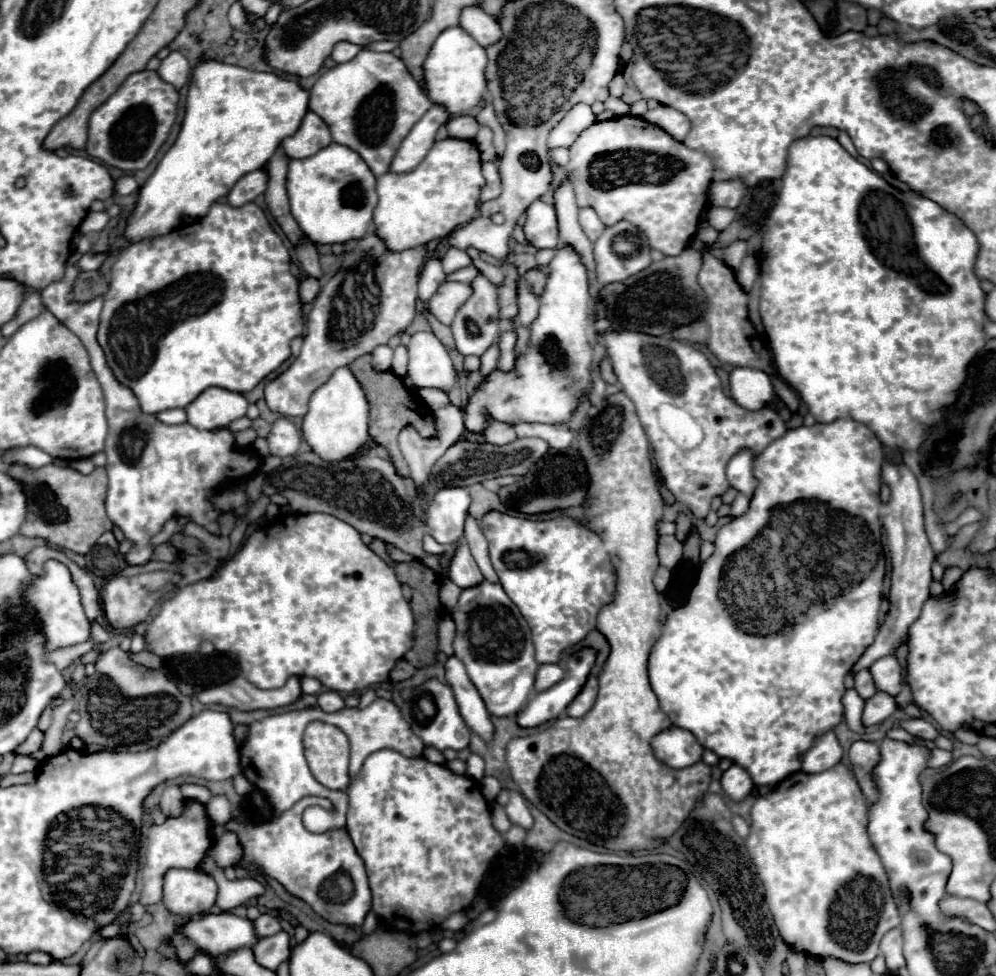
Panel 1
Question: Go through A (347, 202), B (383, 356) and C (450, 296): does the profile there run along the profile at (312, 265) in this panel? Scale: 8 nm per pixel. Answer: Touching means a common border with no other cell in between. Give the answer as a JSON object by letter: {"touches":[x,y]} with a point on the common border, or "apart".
{"A":{"touches":[310,240]},"B":"apart","C":"apart"}

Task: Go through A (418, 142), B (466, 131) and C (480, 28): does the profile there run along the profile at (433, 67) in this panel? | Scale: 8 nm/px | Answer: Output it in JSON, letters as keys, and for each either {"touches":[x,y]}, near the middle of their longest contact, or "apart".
{"A":{"touches":[443,106]},"B":{"touches":[460,114]},"C":{"touches":[471,35]}}

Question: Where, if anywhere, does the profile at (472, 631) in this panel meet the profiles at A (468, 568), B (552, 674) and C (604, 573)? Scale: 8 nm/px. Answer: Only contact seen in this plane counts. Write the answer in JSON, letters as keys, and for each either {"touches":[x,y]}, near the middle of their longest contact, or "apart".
{"A":{"touches":[473,585]},"B":{"touches":[534,678]},"C":{"touches":[522,617]}}

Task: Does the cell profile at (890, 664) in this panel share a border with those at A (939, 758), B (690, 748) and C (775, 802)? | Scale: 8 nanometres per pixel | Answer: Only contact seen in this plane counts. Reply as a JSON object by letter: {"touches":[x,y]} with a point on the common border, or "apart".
{"A":"apart","B":"apart","C":"apart"}

